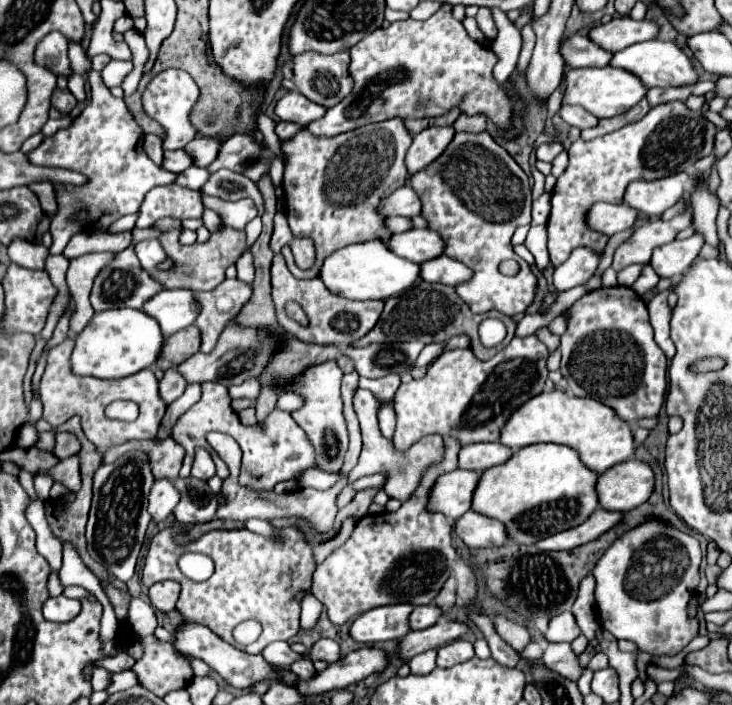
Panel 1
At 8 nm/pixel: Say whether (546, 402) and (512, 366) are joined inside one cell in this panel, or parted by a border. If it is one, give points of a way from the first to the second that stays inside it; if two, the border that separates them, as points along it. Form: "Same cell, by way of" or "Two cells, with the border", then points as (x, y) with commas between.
Two cells, with the border (498, 442), (501, 431), (505, 423), (511, 418), (511, 415), (517, 409), (520, 409), (523, 403), (530, 401), (533, 397), (540, 395), (544, 391)

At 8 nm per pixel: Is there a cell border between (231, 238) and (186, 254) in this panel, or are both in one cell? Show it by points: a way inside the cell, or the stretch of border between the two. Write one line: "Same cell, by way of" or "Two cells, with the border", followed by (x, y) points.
Same cell, by way of (209, 249)

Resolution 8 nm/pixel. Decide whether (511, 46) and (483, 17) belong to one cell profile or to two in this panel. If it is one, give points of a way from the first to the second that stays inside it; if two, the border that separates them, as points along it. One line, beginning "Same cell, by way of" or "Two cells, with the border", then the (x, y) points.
Two cells, with the border (490, 8), (493, 19), (495, 21), (495, 25), (498, 29), (498, 35), (497, 37), (495, 37), (494, 40)

